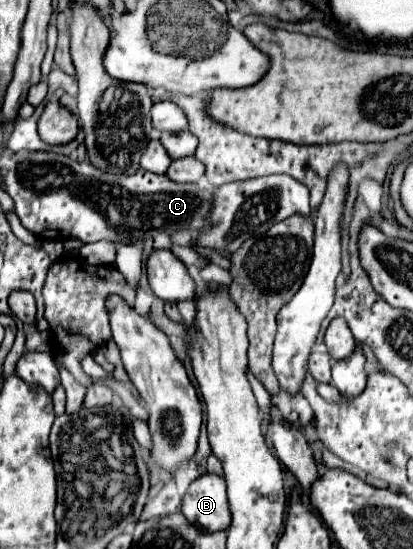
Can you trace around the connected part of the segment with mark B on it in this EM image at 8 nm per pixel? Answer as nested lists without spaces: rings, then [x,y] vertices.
[[[211,473],[195,479],[183,497],[183,515],[207,533],[225,531],[231,525],[229,511],[223,477]]]

